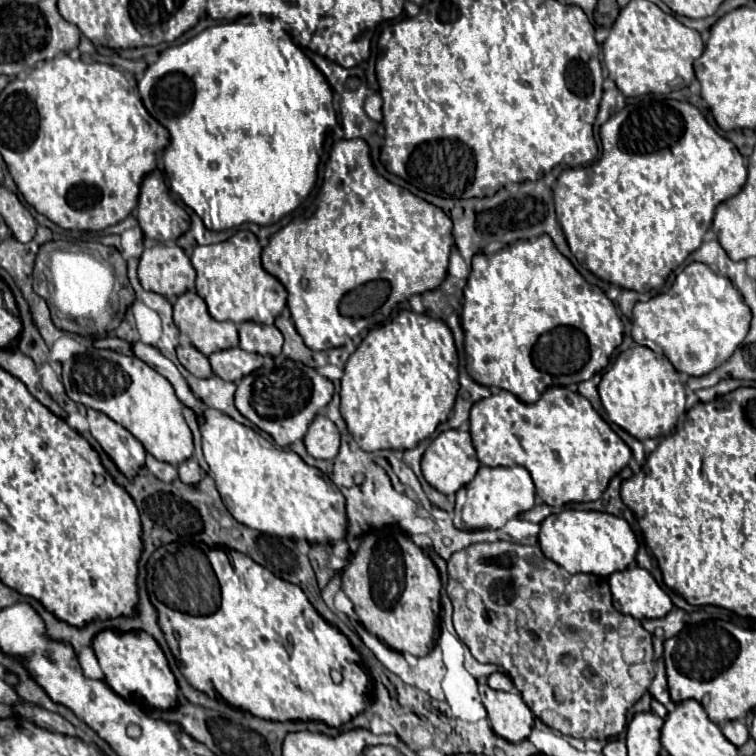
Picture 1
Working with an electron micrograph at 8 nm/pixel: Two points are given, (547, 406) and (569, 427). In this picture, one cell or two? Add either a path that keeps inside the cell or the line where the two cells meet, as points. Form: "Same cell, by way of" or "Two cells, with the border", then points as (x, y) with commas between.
Same cell, by way of (545, 416), (570, 423)

